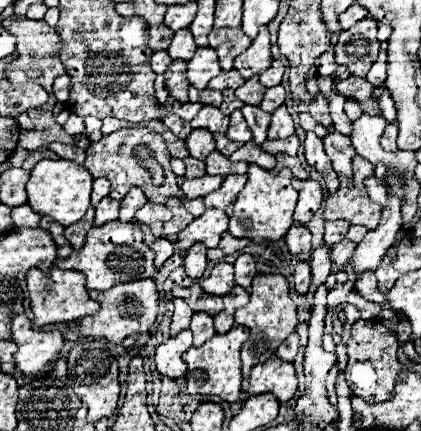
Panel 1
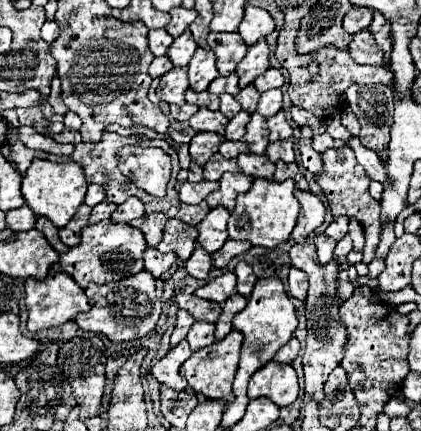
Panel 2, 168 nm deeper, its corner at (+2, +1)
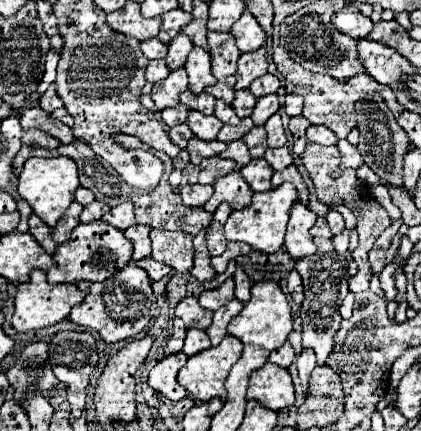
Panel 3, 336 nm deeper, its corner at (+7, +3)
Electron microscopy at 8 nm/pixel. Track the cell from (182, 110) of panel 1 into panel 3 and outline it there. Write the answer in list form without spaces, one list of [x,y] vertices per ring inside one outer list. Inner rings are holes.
[[[179,104],[175,108],[167,108],[161,112],[161,118],[167,126],[177,126],[181,122],[187,120],[187,114],[189,114],[189,108],[185,108],[185,104]]]

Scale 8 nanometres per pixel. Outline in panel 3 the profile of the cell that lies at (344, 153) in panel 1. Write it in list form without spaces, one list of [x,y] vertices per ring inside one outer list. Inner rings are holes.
[[[309,126],[307,128],[307,140],[313,144],[321,144],[321,146],[333,146],[333,144],[337,144],[339,138],[327,126]]]

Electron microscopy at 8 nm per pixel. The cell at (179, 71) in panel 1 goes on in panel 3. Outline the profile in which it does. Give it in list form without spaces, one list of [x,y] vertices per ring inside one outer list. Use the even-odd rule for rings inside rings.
[[[179,68],[179,70],[171,72],[165,80],[159,80],[153,86],[151,98],[153,98],[155,106],[159,110],[163,110],[163,108],[177,106],[179,104],[179,94],[183,90],[187,90],[187,74],[185,74],[185,68]]]

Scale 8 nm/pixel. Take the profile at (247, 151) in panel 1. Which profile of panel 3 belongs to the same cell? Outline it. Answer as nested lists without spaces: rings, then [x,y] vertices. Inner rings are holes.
[[[263,158],[251,160],[239,172],[245,178],[245,182],[251,186],[251,190],[255,190],[255,192],[271,190],[271,176],[275,170],[269,168],[269,162],[265,162]]]

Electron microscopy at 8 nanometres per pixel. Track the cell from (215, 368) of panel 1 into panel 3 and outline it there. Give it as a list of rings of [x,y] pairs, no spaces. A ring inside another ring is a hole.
[[[227,334],[219,346],[211,346],[187,360],[187,364],[179,370],[177,382],[197,400],[207,402],[211,398],[225,400],[225,378],[241,356],[243,344],[235,336]]]

